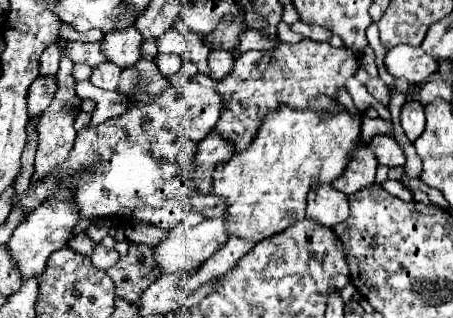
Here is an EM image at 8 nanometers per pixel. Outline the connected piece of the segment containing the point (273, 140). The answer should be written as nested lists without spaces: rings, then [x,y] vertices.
[[[331,96],[311,98],[305,110],[295,110],[289,104],[279,104],[277,110],[267,114],[263,124],[259,126],[259,132],[255,134],[255,140],[251,140],[251,144],[243,152],[235,152],[231,160],[215,168],[211,192],[227,200],[227,214],[235,220],[235,226],[231,230],[227,244],[219,252],[215,252],[207,262],[203,262],[195,276],[183,278],[183,290],[193,292],[203,282],[227,274],[255,244],[259,244],[261,240],[273,234],[279,234],[281,230],[289,228],[293,222],[301,220],[305,216],[307,194],[311,186],[315,182],[333,182],[335,178],[339,178],[347,166],[349,154],[355,148],[359,148],[359,138],[361,138],[359,112],[355,114],[349,112]]]

